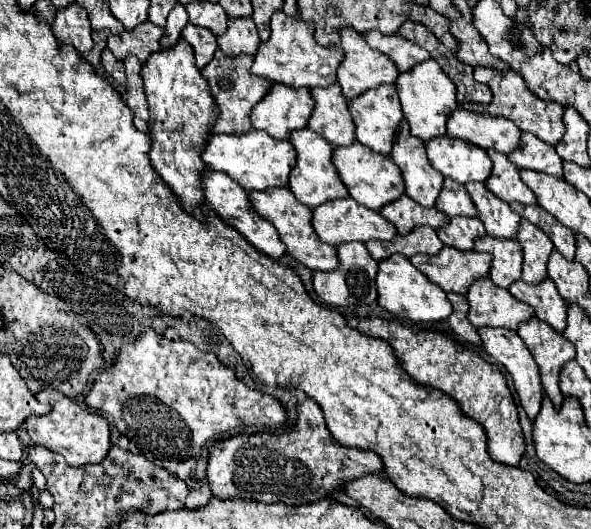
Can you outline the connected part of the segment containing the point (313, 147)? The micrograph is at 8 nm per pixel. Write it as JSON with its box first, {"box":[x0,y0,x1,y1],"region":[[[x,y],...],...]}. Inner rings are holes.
{"box":[289,129,349,209],"region":[[[299,129],[299,131],[291,133],[289,141],[297,151],[297,165],[291,169],[291,175],[289,175],[289,189],[293,191],[297,201],[301,201],[309,209],[313,209],[313,207],[317,207],[317,205],[321,205],[325,201],[341,199],[341,197],[349,195],[347,187],[343,185],[343,181],[339,179],[339,175],[337,175],[337,171],[335,171],[335,167],[331,163],[333,147],[323,137],[315,135],[309,129]]]}

